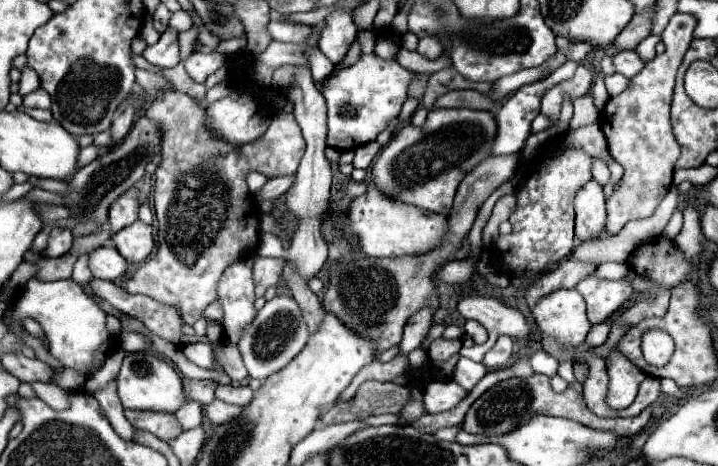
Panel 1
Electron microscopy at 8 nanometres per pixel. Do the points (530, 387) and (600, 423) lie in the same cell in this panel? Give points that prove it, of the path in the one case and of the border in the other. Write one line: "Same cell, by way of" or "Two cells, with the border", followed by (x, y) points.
Same cell, by way of (568, 403)

